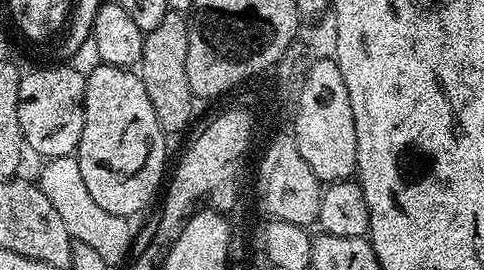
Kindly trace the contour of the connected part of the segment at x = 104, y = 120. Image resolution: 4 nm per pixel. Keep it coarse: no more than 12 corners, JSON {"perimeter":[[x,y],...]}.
{"perimeter":[[138,71],[86,73],[77,149],[90,197],[134,218],[168,133]]}

